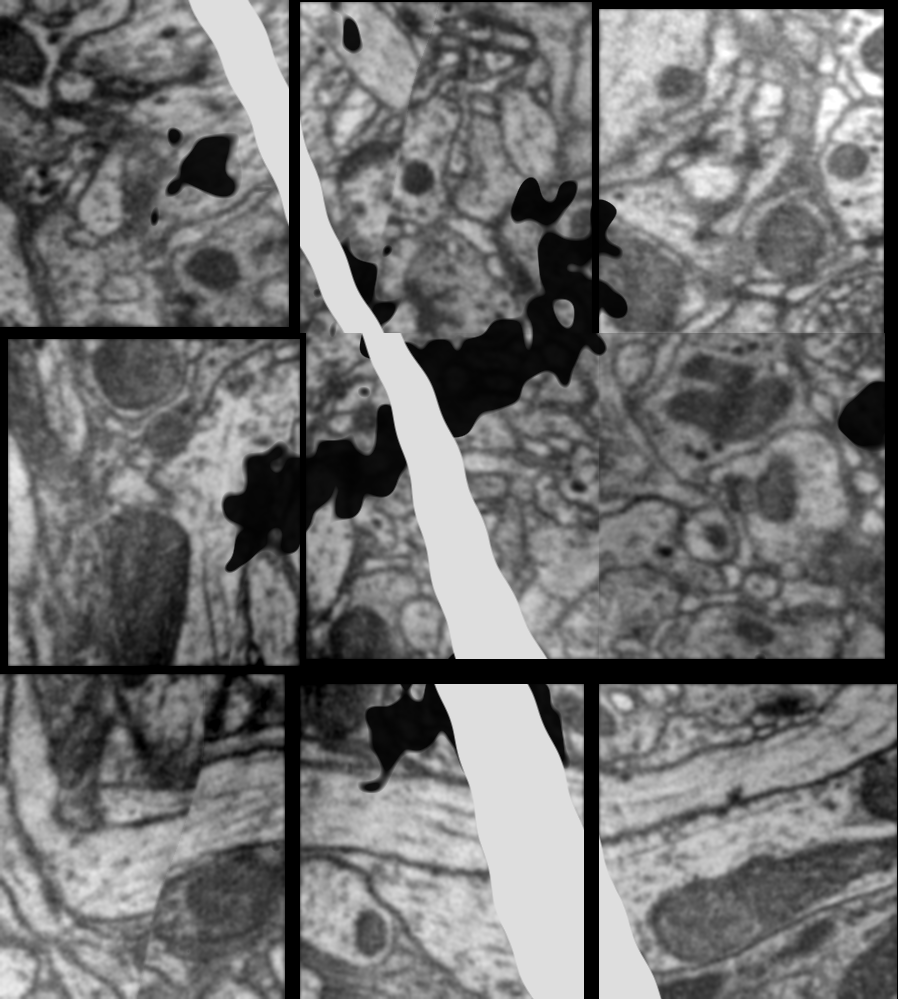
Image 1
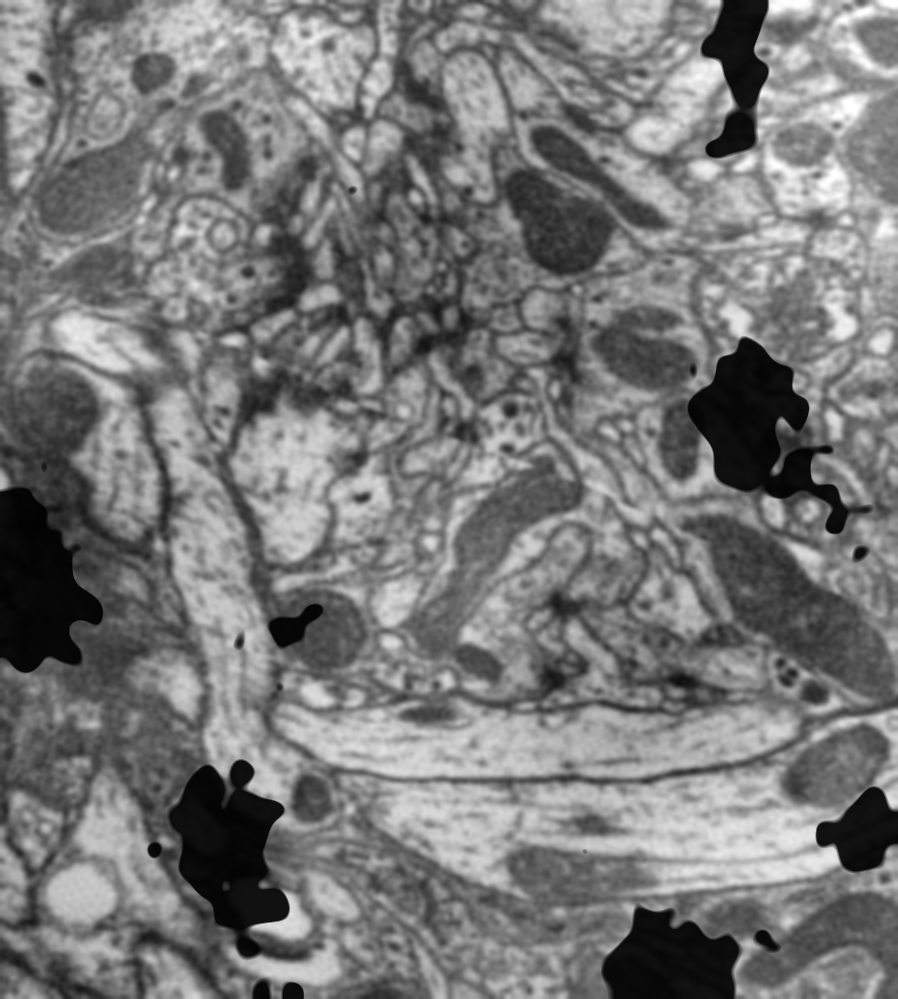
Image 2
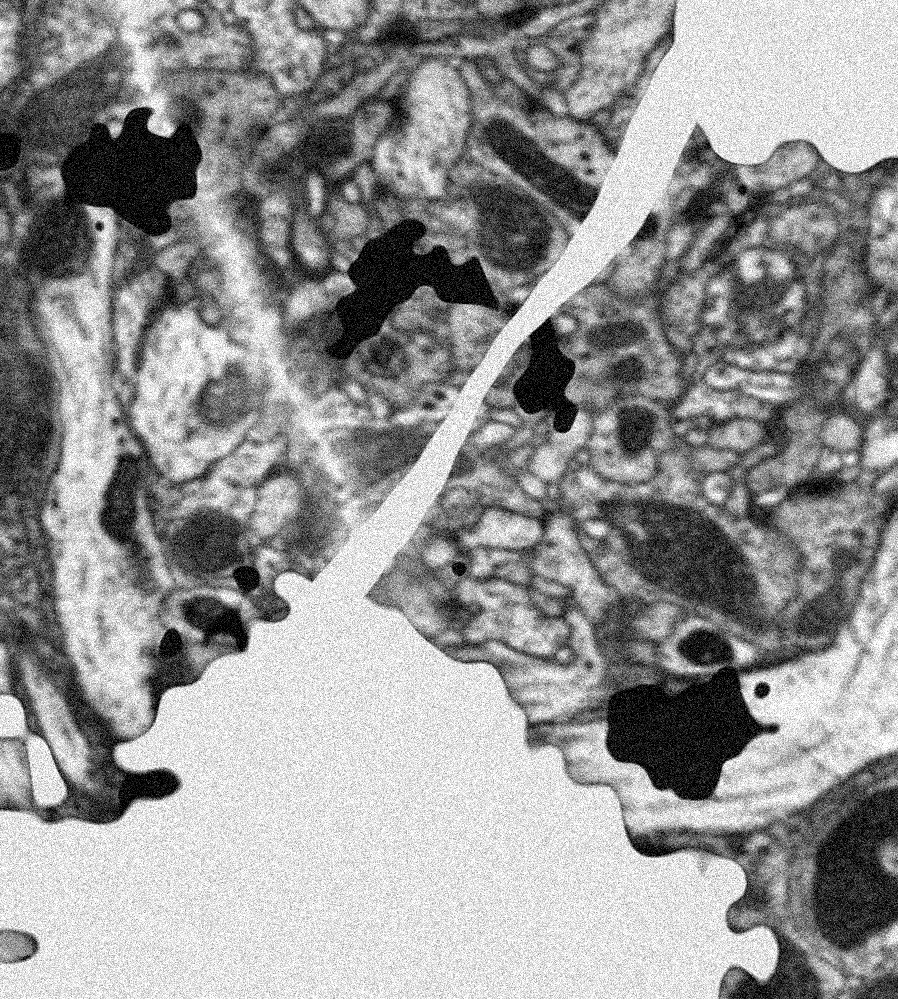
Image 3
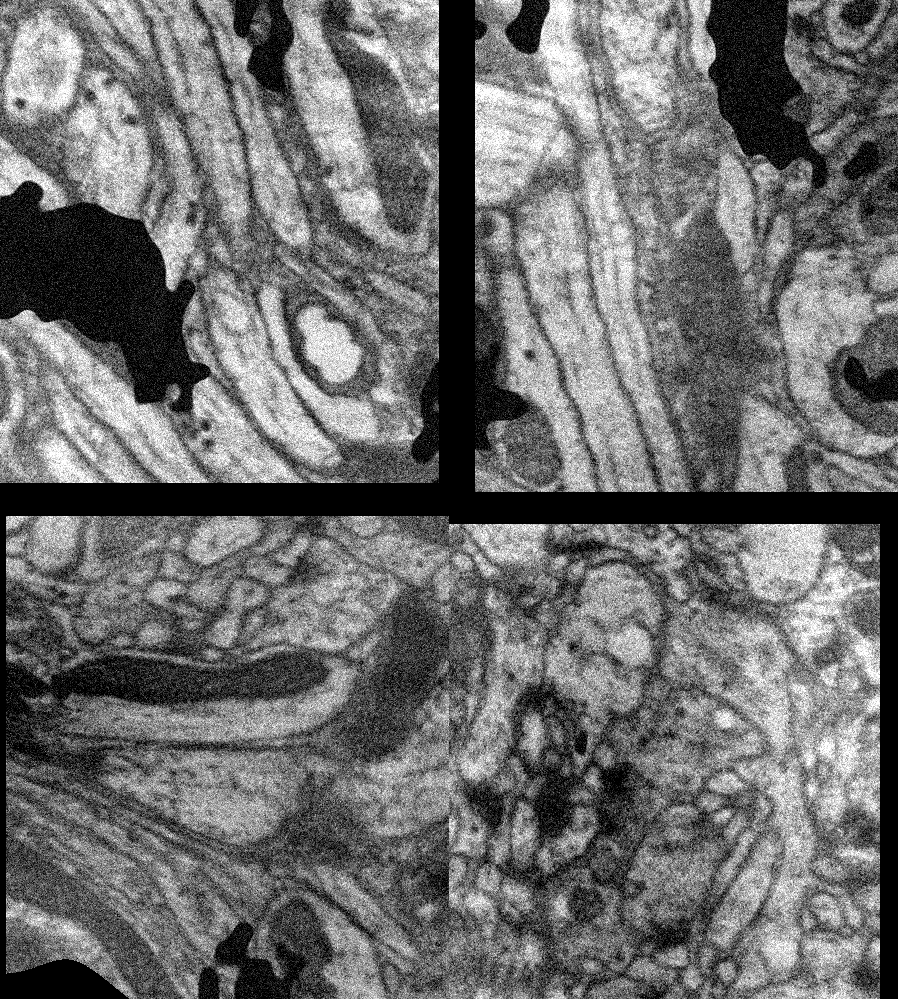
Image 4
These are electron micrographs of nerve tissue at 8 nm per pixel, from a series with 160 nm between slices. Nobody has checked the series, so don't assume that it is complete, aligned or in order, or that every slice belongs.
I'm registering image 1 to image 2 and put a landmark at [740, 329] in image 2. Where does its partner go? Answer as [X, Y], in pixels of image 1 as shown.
[824, 349]

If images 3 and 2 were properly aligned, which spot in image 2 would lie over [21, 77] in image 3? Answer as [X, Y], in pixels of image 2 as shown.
[72, 144]

